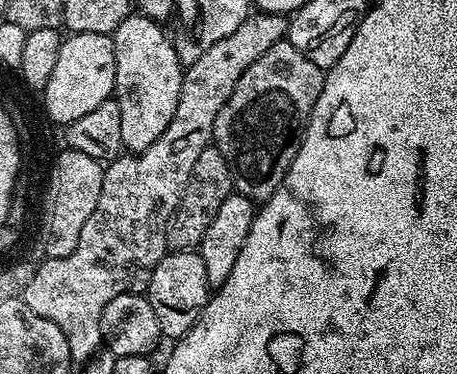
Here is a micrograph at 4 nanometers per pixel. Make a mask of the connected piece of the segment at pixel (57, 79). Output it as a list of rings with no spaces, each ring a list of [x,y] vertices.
[[[69,33],[61,40],[59,57],[55,64],[54,71],[51,72],[51,81],[47,81],[43,98],[45,98],[45,111],[48,122],[56,125],[67,125],[71,121],[79,121],[79,117],[91,113],[103,101],[114,98],[113,86],[115,85],[115,45],[112,35],[103,33]]]

